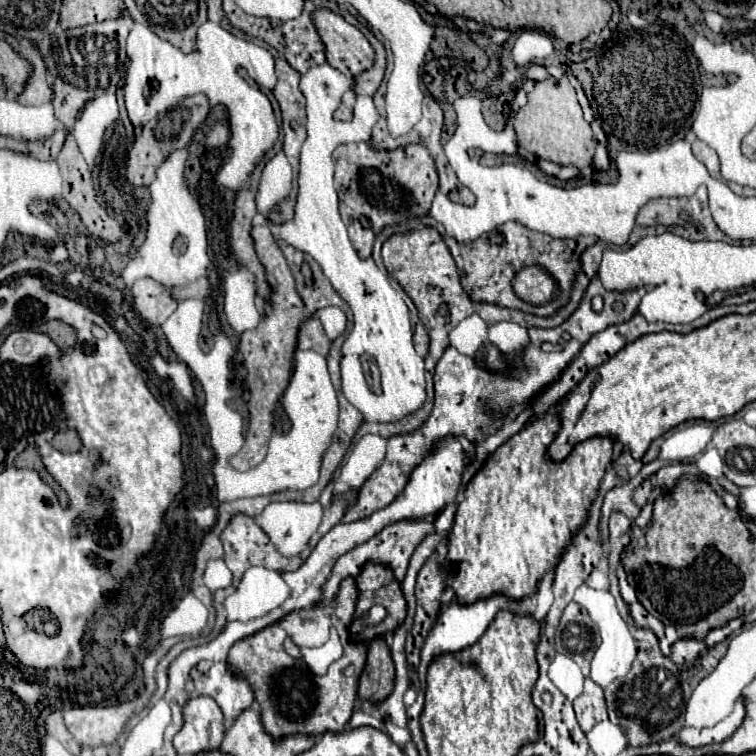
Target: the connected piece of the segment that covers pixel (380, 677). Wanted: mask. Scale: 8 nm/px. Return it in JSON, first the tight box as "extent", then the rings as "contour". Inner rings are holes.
{"extent":[359,637,395,703],"contour":[[[377,637],[369,643],[367,665],[363,669],[359,681],[359,697],[371,703],[383,701],[393,691],[395,665],[391,659],[391,651],[383,637]]]}

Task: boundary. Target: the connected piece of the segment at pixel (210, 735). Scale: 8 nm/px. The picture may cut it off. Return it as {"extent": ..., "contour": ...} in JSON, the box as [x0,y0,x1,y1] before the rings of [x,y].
{"extent":[173,695,225,753],"contour":[[[201,695],[191,697],[183,705],[183,727],[173,739],[177,753],[201,753],[213,751],[221,745],[225,735],[223,713],[215,699]]]}

